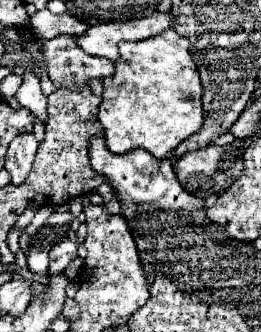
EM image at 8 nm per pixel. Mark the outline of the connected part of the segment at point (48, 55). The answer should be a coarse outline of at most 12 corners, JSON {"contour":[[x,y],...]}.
{"contour":[[74,35],[44,43],[54,85],[88,83],[114,63],[86,55]]}

